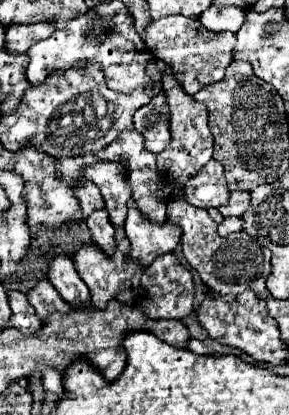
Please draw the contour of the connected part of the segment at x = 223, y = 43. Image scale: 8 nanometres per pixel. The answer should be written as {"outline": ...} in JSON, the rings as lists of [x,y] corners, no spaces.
{"outline":[[[165,16],[149,22],[143,40],[155,58],[163,60],[173,68],[177,84],[181,84],[181,88],[187,94],[197,94],[199,88],[207,84],[215,84],[223,78],[225,68],[233,62],[231,52],[236,44],[235,34],[209,32],[195,18],[185,18],[185,16]]]}

